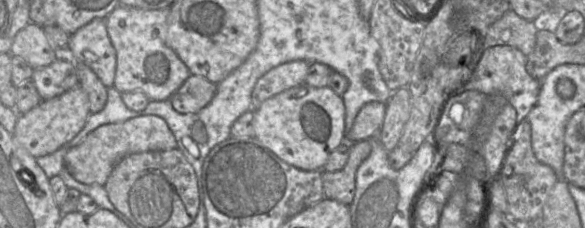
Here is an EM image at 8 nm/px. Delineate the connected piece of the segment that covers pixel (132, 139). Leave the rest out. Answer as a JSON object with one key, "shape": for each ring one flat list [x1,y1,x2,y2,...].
{"shape":[[143,115,124,122,101,125,89,133,65,155,68,172,87,185,105,186,116,164,124,157,140,152,167,151,177,147,177,141,165,120,156,115]]}

